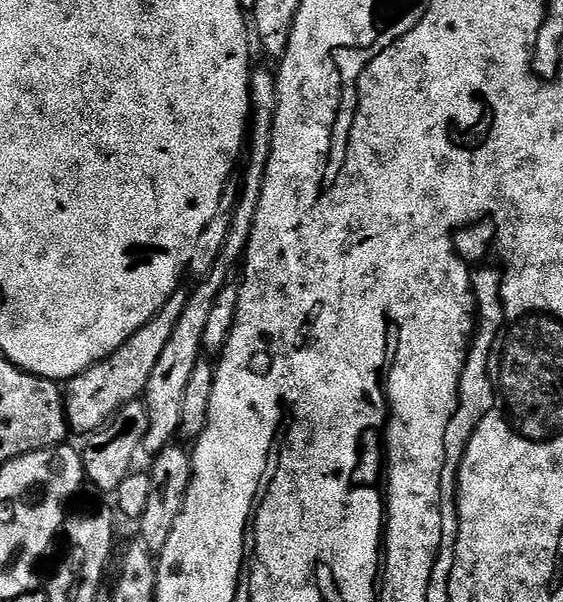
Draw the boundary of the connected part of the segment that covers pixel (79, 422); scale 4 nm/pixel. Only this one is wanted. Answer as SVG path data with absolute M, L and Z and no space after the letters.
M181 289L175 291L162 305L162 309L145 327L138 329L122 349L118 349L101 363L78 373L67 380L64 397L64 411L68 414L68 425L73 432L91 433L103 427L121 407L137 402L143 396L146 385L150 381L150 373L154 373L154 365L158 365L158 357L166 350L166 344L174 333L174 325L178 325L178 317L182 317L182 309L186 309L189 292Z

